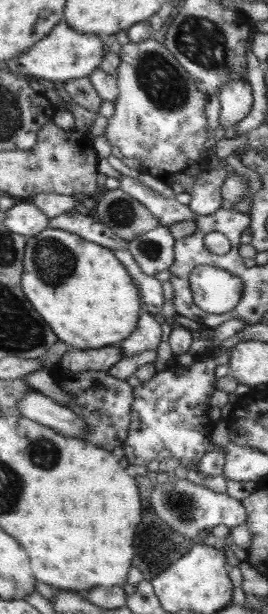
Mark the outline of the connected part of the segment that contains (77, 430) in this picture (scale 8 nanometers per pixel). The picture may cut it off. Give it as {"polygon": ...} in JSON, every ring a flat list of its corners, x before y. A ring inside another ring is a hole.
{"polygon":[[35,391,17,402,17,410,19,415,46,425,65,437,85,438,89,433,89,426,73,410]]}

